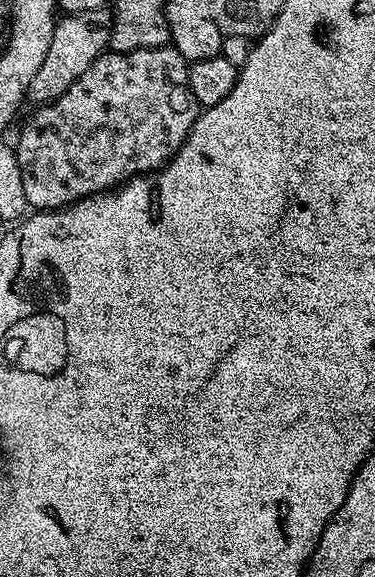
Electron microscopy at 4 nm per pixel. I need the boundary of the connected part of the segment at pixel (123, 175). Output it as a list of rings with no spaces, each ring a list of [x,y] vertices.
[[[169,43],[131,53],[103,52],[59,97],[35,109],[16,144],[26,203],[34,211],[65,209],[86,197],[113,190],[132,177],[153,174],[178,154],[200,112],[190,90],[188,62]]]

